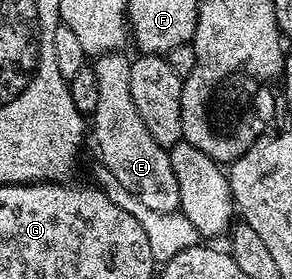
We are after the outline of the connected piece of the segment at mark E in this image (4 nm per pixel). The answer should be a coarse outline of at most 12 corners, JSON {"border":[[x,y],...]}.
{"border":[[97,56],[92,135],[150,213],[179,210],[167,148],[132,105],[131,60]]}

